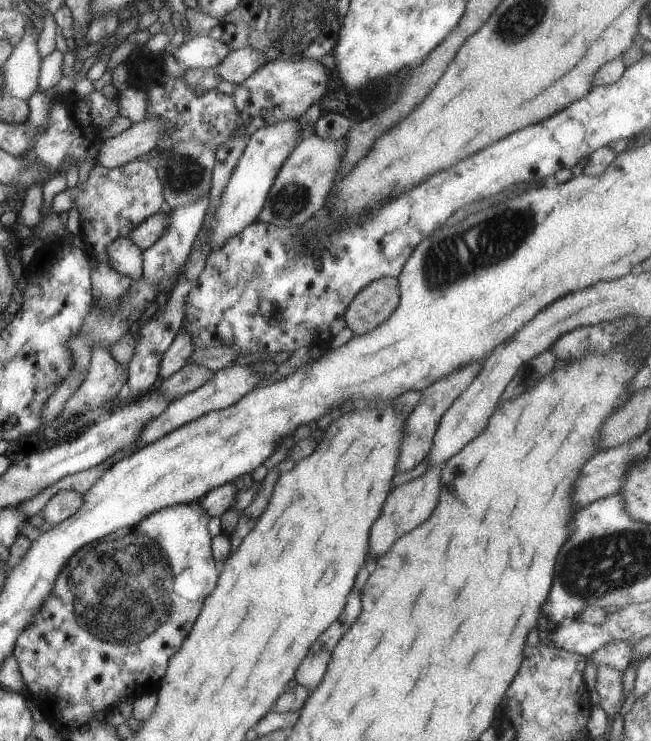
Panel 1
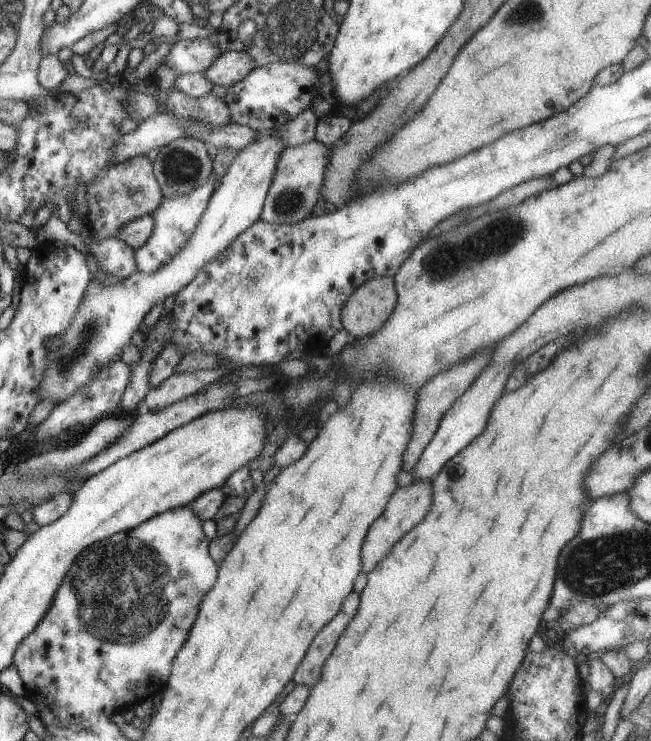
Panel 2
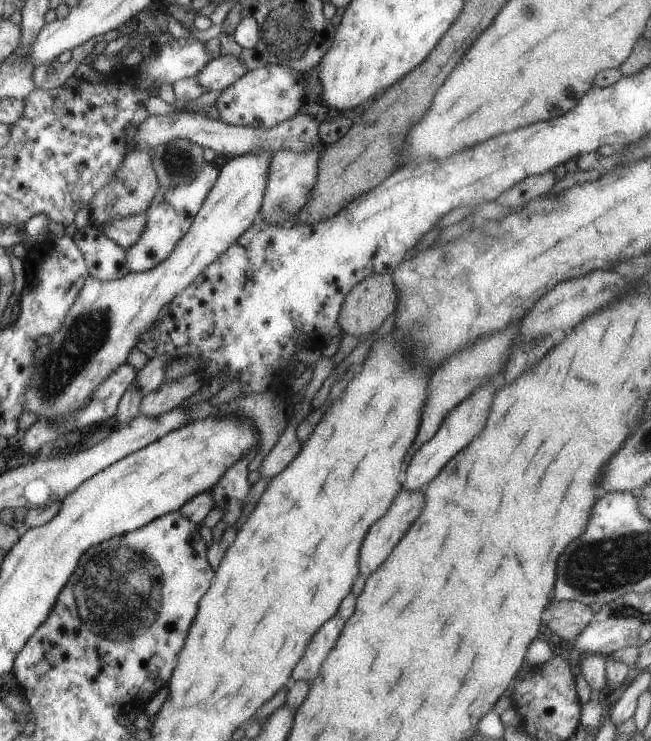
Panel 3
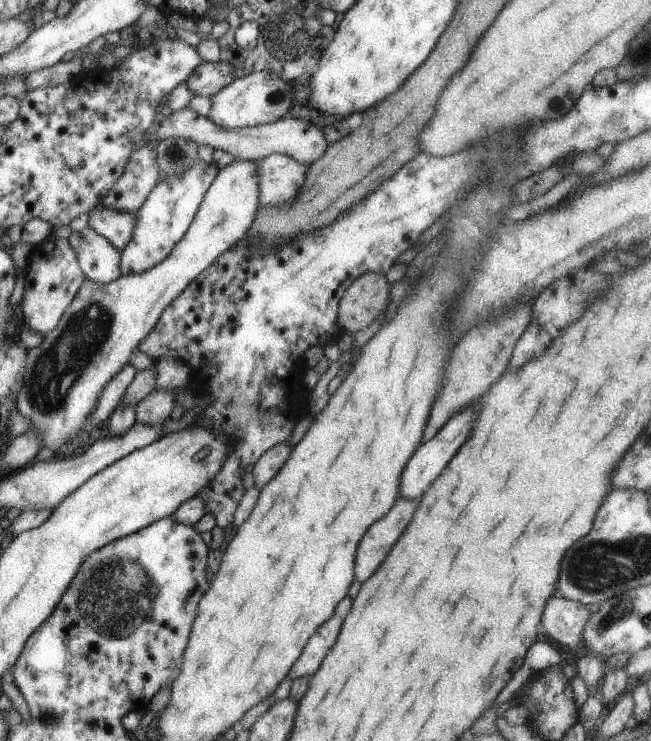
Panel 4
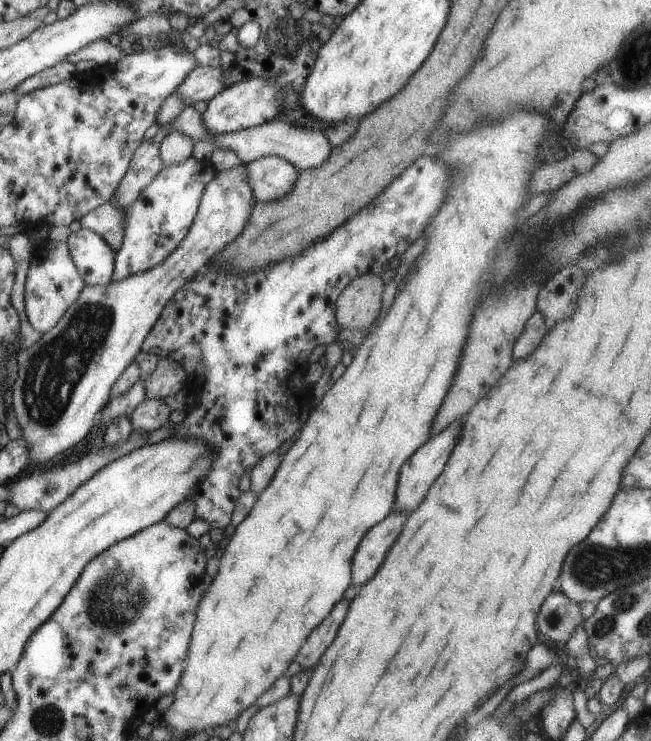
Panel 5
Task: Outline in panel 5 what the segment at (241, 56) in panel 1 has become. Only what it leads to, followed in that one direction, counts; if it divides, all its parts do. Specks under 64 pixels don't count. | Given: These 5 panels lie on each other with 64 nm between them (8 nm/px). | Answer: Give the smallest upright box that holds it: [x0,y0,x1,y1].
[176,65,224,105]

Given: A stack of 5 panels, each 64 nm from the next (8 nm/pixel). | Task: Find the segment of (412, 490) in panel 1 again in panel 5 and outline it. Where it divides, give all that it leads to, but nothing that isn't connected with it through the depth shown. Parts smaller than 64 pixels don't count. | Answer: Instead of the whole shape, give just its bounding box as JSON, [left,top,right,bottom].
[351,512,407,586]

